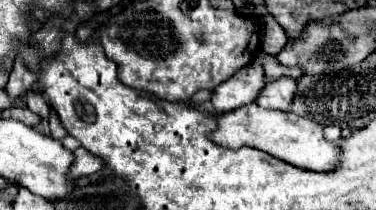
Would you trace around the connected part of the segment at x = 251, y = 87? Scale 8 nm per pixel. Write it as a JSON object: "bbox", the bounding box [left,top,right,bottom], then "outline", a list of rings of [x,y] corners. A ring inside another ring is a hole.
{"bbox":[212,61,266,113],"outline":[[[258,61],[242,67],[232,79],[220,83],[212,93],[214,113],[230,113],[238,107],[250,105],[256,101],[260,91],[264,89],[266,79],[262,65]]]}

